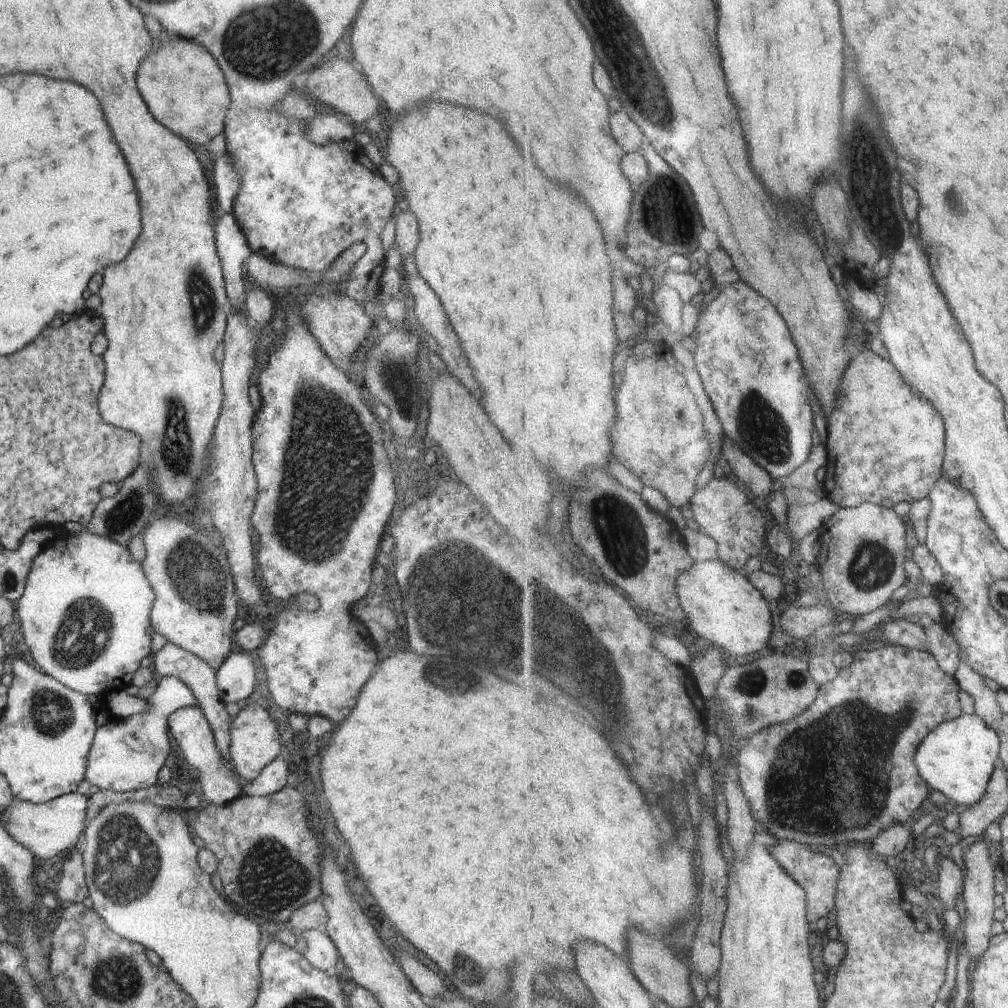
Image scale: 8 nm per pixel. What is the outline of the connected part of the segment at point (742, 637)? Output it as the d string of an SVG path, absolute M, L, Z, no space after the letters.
M720 557L696 562L693 568L680 576L678 592L696 635L740 657L762 652L768 646L774 632L770 601L748 575Z

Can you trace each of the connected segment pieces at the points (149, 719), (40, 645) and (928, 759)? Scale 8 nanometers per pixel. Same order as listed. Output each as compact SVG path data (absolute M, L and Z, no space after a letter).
M174 677L160 678L154 693L145 701L146 710L142 714L124 720L102 720L96 729L85 778L94 787L127 793L154 786L170 752L168 716L180 708L198 706L198 700L186 684Z
M66 532L32 560L24 594L16 606L16 618L26 646L42 672L76 692L102 698L106 692L128 687L142 658L152 654L150 646L155 632L150 612L154 600L140 562L132 558L127 546L92 532Z
M964 713L960 718L944 722L944 728L932 732L920 748L920 774L934 790L956 802L958 809L979 804L984 798L996 769L1001 765L1002 740L977 713Z

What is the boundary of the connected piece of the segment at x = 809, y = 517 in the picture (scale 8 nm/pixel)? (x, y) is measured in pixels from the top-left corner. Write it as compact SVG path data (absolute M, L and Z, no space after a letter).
M821 497L814 504L789 509L788 523L792 537L796 542L801 542L810 533L824 528L830 519L831 502L827 497Z

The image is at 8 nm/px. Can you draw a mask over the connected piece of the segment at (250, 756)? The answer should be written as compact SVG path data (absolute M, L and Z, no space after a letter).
M248 705L231 719L230 728L230 756L235 768L236 776L242 782L256 780L262 768L281 756L280 734L275 722L270 719L268 711L260 705Z

